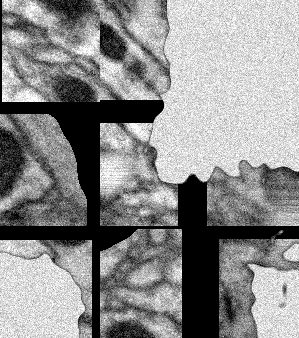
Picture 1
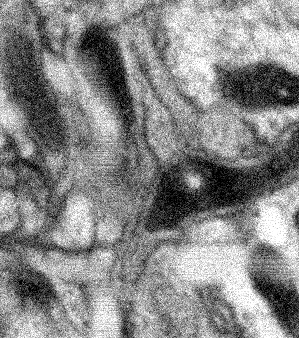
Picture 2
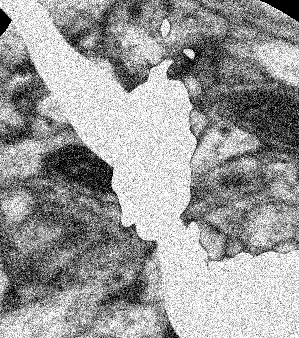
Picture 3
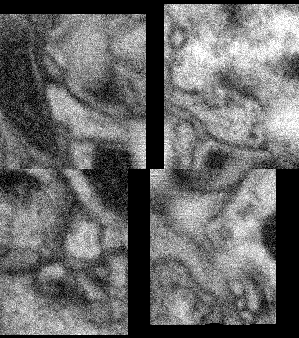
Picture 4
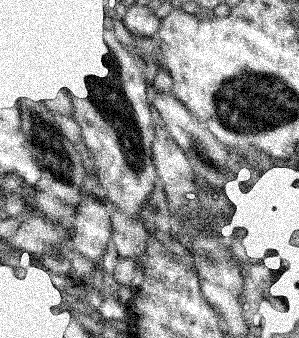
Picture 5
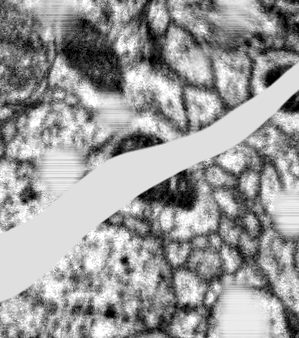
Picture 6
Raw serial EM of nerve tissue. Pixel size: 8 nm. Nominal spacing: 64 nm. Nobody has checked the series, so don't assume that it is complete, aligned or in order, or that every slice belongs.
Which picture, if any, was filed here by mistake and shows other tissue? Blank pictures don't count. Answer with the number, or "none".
6

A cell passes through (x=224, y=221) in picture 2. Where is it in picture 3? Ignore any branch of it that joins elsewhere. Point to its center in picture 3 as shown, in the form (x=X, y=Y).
(x=16, y=202)

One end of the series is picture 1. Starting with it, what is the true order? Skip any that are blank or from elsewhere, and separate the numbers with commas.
1, 5, 2, 4, 3

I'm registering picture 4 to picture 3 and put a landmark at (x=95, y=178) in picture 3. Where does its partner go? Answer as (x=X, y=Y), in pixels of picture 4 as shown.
(x=122, y=171)

